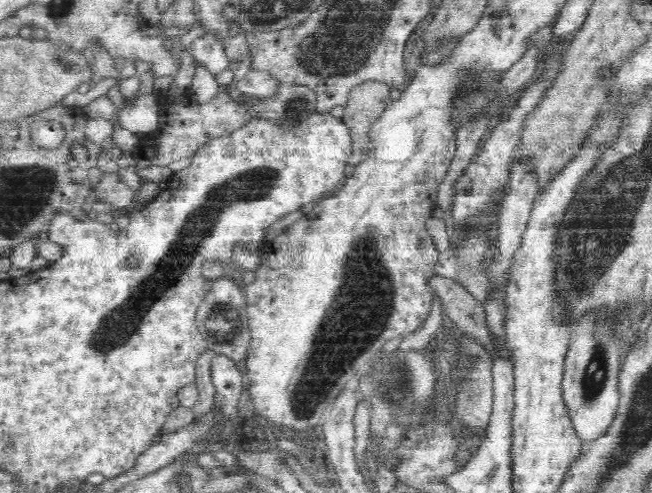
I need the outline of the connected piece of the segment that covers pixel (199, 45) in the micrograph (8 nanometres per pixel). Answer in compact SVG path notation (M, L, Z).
M205 34L196 38L187 50L196 57L200 65L207 68L212 76L220 75L232 68L223 46L212 36Z

